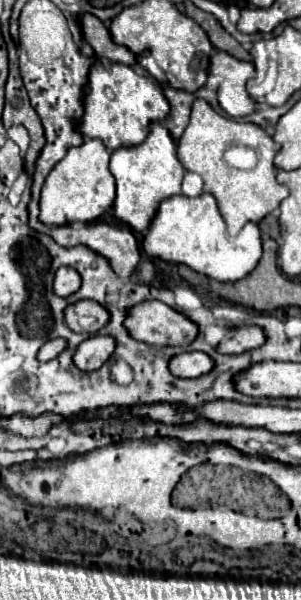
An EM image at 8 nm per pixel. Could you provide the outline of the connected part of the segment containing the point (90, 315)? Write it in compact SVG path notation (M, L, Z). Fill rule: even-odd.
M76 301L64 309L64 321L76 333L98 333L108 319L108 311L96 301Z

